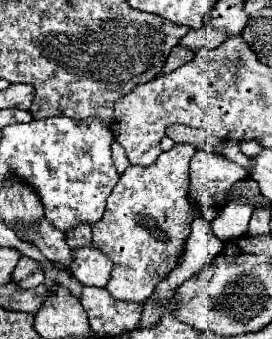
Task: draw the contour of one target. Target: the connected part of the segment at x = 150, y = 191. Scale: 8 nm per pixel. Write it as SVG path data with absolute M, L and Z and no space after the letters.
M176 144L172 150L162 152L148 168L130 166L108 196L104 220L92 226L92 246L114 262L106 290L116 300L142 304L152 296L156 284L176 266L192 224L188 162L194 152L190 144Z

